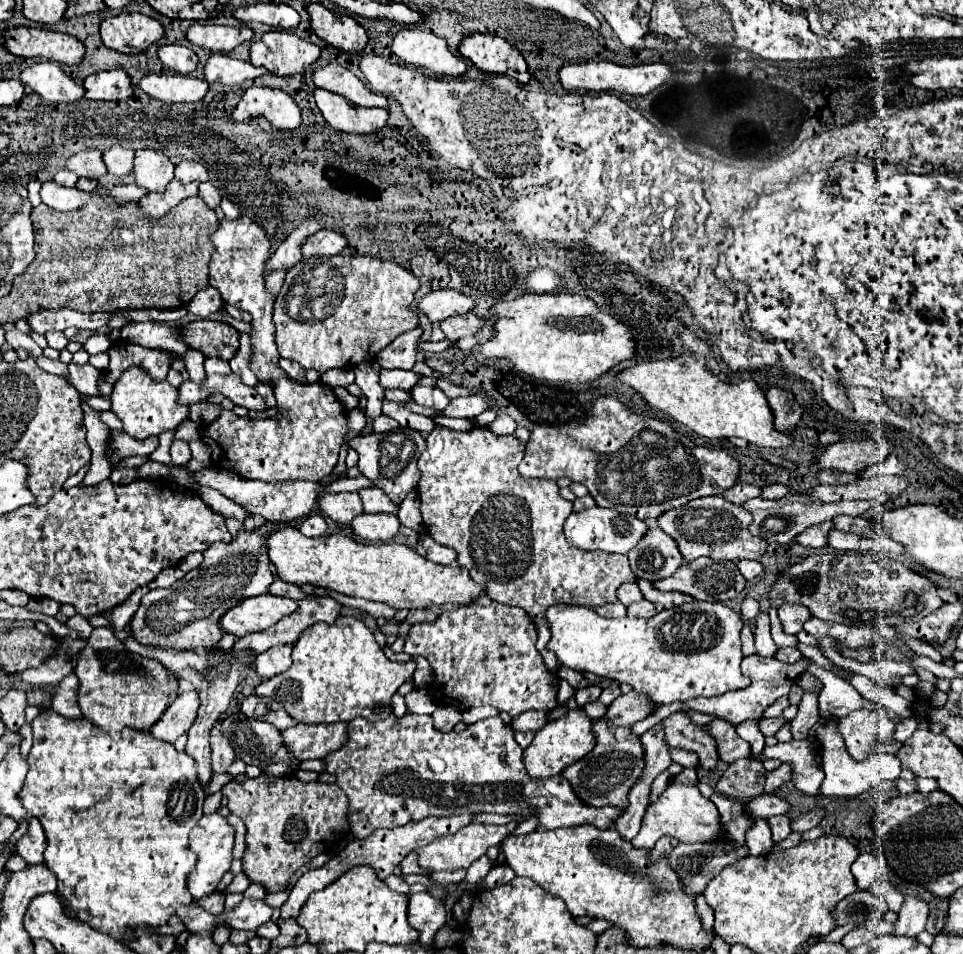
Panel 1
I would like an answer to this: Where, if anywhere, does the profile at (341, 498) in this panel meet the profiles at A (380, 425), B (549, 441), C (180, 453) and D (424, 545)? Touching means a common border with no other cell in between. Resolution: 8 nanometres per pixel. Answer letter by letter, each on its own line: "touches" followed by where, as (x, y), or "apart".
A: apart
B: apart
C: apart
D: apart

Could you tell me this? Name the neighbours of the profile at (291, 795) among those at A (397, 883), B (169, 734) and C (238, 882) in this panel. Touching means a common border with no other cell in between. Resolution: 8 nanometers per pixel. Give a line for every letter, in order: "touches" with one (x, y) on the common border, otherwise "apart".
A: apart
B: apart
C: touches (246, 876)

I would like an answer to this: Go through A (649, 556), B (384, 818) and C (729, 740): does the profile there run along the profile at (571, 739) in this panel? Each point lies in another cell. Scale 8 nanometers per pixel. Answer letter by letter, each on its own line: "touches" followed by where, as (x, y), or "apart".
A: apart
B: touches (529, 773)
C: apart

